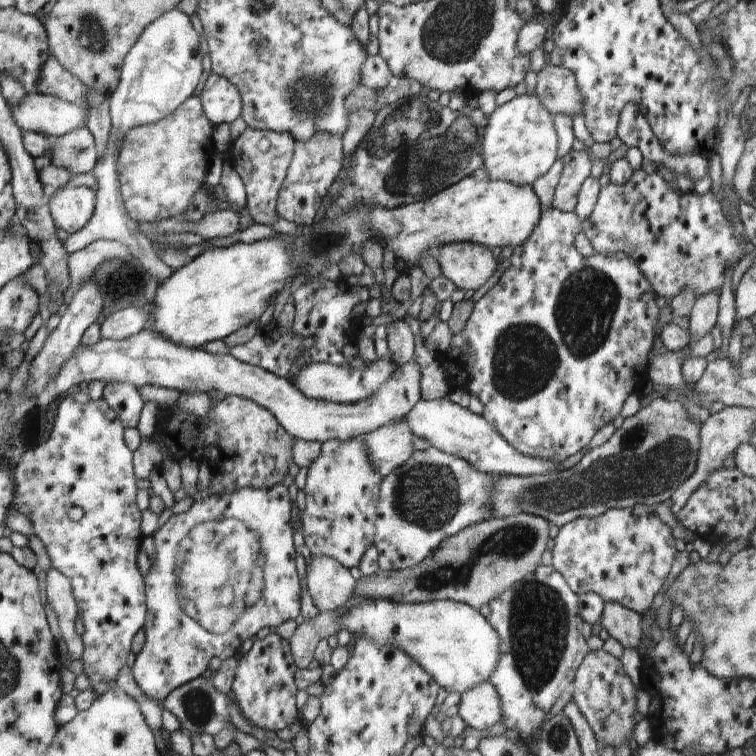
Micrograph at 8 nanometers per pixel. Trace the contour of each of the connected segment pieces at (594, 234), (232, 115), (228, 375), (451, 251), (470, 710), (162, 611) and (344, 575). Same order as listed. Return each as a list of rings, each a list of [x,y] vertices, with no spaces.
[[[716,152],[708,156],[711,178],[711,190],[704,194],[696,192],[672,192],[659,173],[646,174],[642,168],[631,174],[628,182],[615,185],[613,182],[600,189],[596,204],[590,216],[581,222],[581,232],[590,240],[592,248],[602,254],[623,252],[636,261],[638,268],[651,284],[656,296],[672,298],[678,292],[690,287],[699,297],[708,293],[719,292],[724,282],[724,270],[736,264],[748,253],[752,246],[747,242],[740,244],[734,238],[734,228],[729,218],[724,218],[721,203],[716,199],[716,194],[722,189],[721,160]]]
[[[210,73],[199,96],[206,118],[214,125],[230,124],[241,116],[240,91],[223,76]]]
[[[142,329],[138,334],[124,340],[101,338],[95,345],[80,343],[46,386],[33,396],[35,407],[44,408],[62,394],[66,394],[68,388],[74,384],[94,380],[105,382],[106,385],[110,382],[126,382],[134,384],[137,389],[153,384],[174,388],[179,392],[200,390],[200,393],[206,393],[217,390],[224,396],[236,395],[250,399],[269,410],[280,426],[295,439],[324,444],[330,439],[356,439],[390,421],[400,422],[420,399],[419,379],[419,364],[412,357],[407,363],[397,365],[393,375],[370,398],[355,403],[338,404],[308,398],[287,378],[276,376],[262,367],[240,362],[230,353],[215,355],[197,348],[184,348],[150,329]]]
[[[469,242],[450,243],[439,246],[434,252],[444,274],[456,288],[477,290],[497,270],[497,259],[491,249]]]
[[[484,681],[461,694],[457,714],[466,726],[488,730],[502,718],[501,700],[490,681]]]
[[[283,483],[269,489],[238,489],[220,495],[210,495],[198,502],[192,503],[185,513],[175,514],[166,520],[165,524],[153,535],[156,549],[156,559],[150,566],[149,573],[143,578],[145,584],[147,619],[144,623],[146,640],[142,650],[138,652],[131,667],[132,674],[140,690],[148,698],[162,704],[163,700],[175,689],[195,678],[202,676],[208,668],[211,658],[230,658],[240,648],[244,640],[258,637],[266,631],[275,630],[286,620],[300,621],[300,594],[302,584],[296,571],[296,552],[294,550],[293,524],[290,522],[292,502],[289,501],[288,489]]]
[[[311,556],[306,566],[306,590],[318,610],[337,611],[354,596],[357,581],[336,559]]]

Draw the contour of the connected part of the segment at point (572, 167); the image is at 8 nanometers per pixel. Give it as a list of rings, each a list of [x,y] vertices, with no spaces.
[[[573,149],[562,158],[562,162],[562,174],[556,185],[551,206],[569,213],[575,209],[581,184],[590,177],[590,168],[594,162],[590,161],[586,152]]]

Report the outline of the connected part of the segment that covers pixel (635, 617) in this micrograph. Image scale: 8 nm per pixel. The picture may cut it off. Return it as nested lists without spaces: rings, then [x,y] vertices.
[[[605,601],[600,624],[623,648],[637,648],[642,641],[641,616],[624,605]]]

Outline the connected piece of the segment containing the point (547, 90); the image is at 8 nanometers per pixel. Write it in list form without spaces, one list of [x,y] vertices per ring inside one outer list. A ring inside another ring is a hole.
[[[546,65],[537,72],[535,95],[544,108],[554,116],[558,113],[572,117],[584,115],[583,96],[572,71],[558,65]]]

